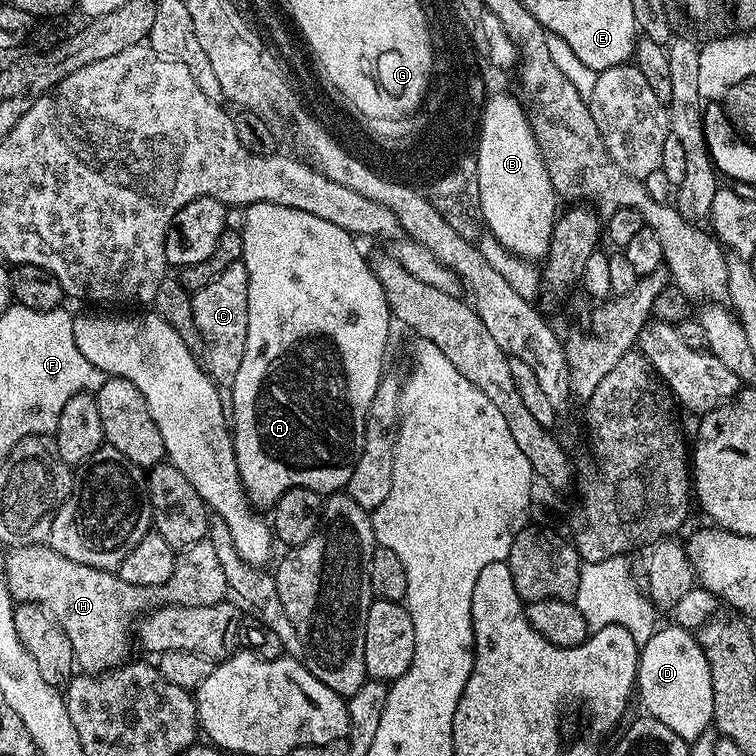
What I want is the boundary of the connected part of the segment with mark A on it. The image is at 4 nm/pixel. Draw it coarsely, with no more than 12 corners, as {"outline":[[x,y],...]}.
{"outline":[[244,208],[238,479],[336,494],[394,317],[351,232]]}

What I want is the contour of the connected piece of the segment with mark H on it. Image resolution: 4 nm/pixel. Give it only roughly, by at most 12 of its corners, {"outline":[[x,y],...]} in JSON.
{"outline":[[205,538],[168,579],[131,584],[51,546],[11,549],[13,601],[58,622],[81,673],[129,659],[139,617],[214,606],[226,574]]}

